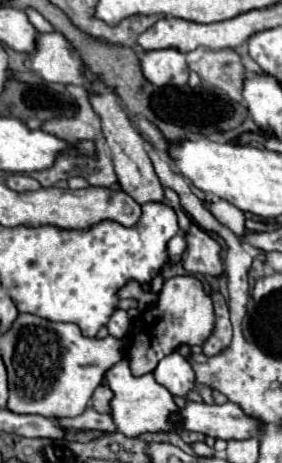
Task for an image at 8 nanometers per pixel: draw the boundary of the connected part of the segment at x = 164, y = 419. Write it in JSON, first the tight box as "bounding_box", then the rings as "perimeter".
{"bounding_box":[104,359,182,437],"perimeter":[[[122,359],[120,363],[116,363],[112,369],[106,371],[104,381],[108,383],[108,387],[114,391],[114,399],[112,399],[112,419],[118,425],[118,431],[128,435],[128,437],[138,437],[142,433],[168,433],[168,431],[182,431],[182,419],[178,421],[170,421],[178,409],[178,405],[174,403],[172,393],[156,383],[154,375],[142,375],[142,377],[134,377],[130,373],[130,367],[126,363],[126,359]]]}

